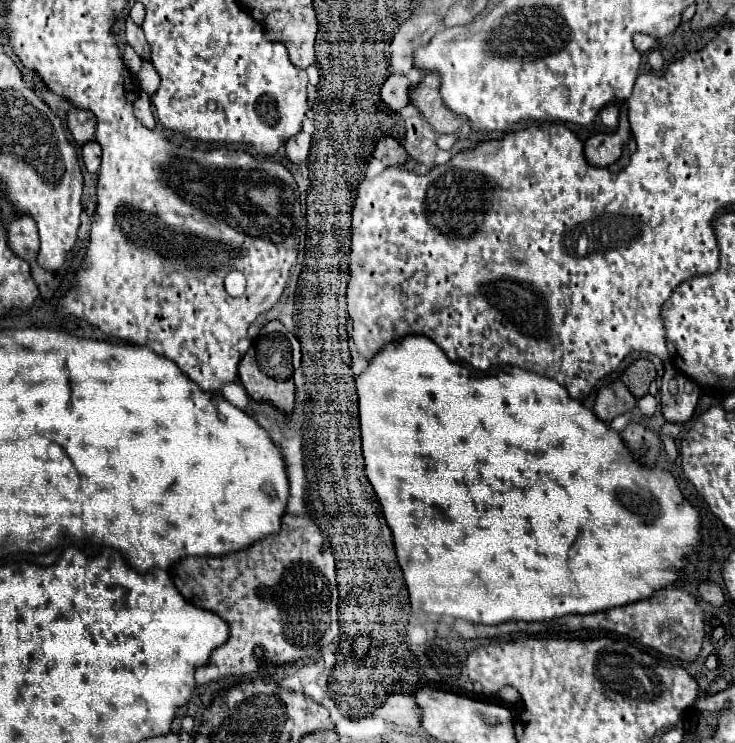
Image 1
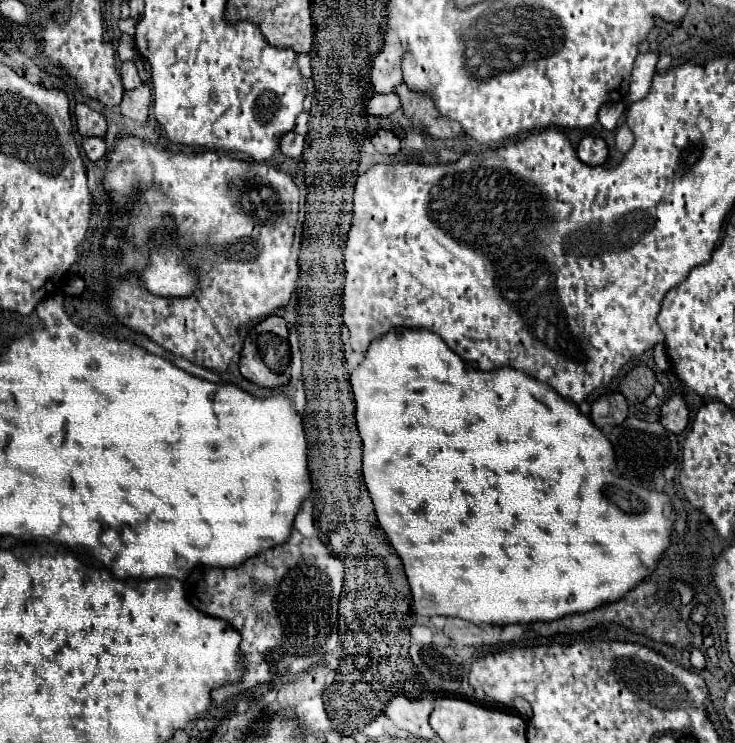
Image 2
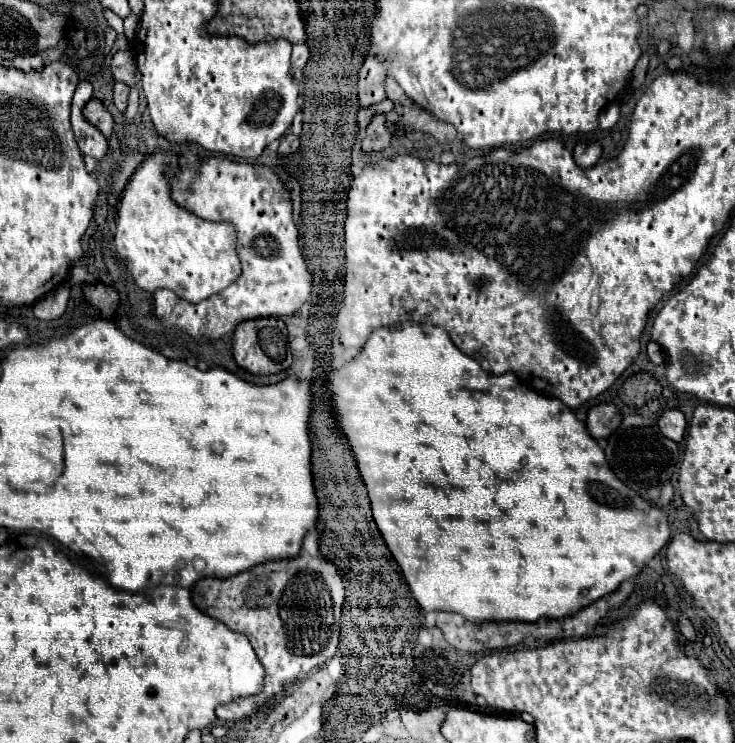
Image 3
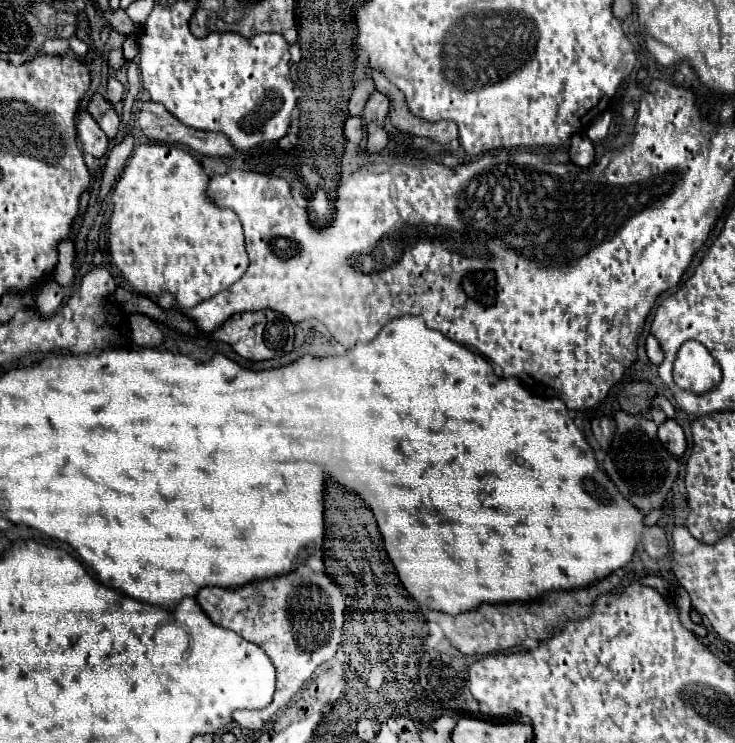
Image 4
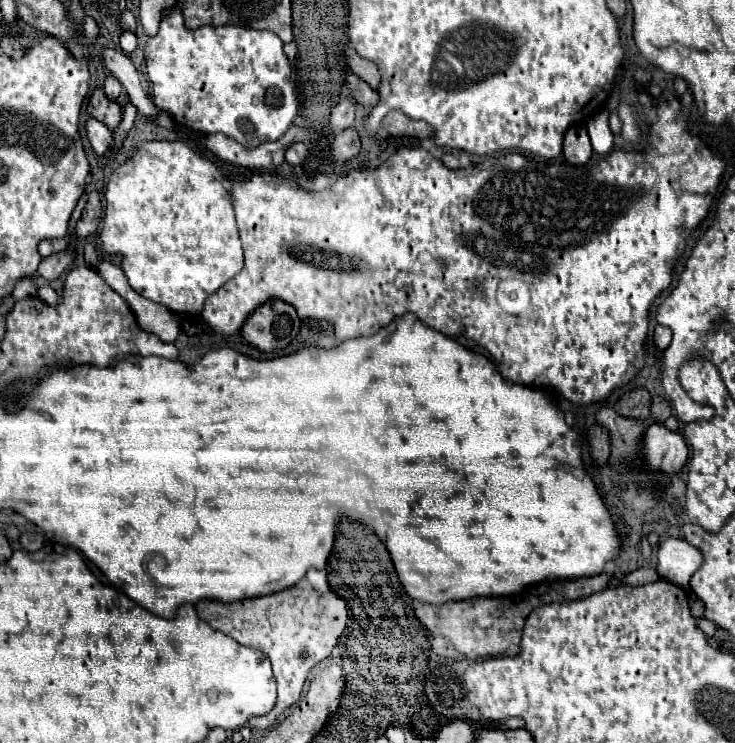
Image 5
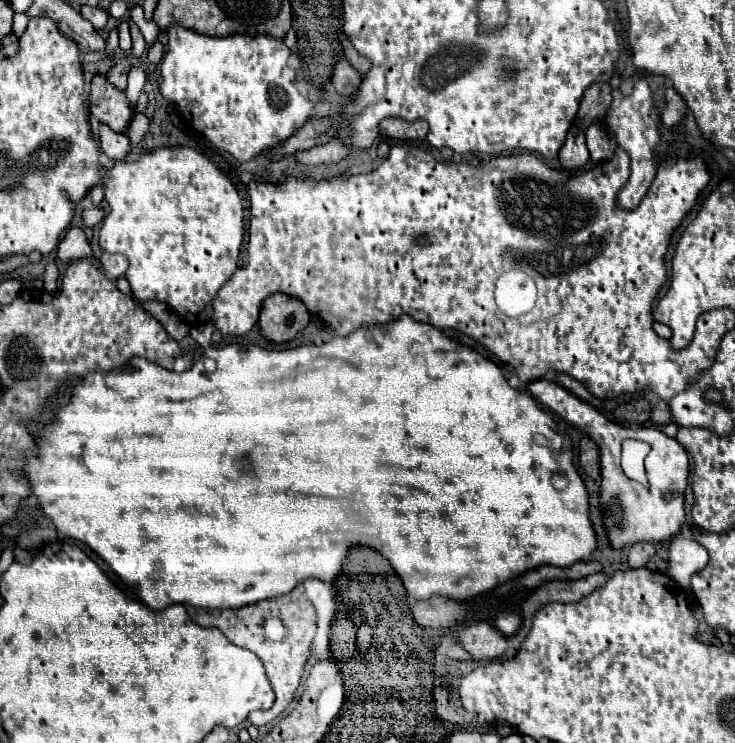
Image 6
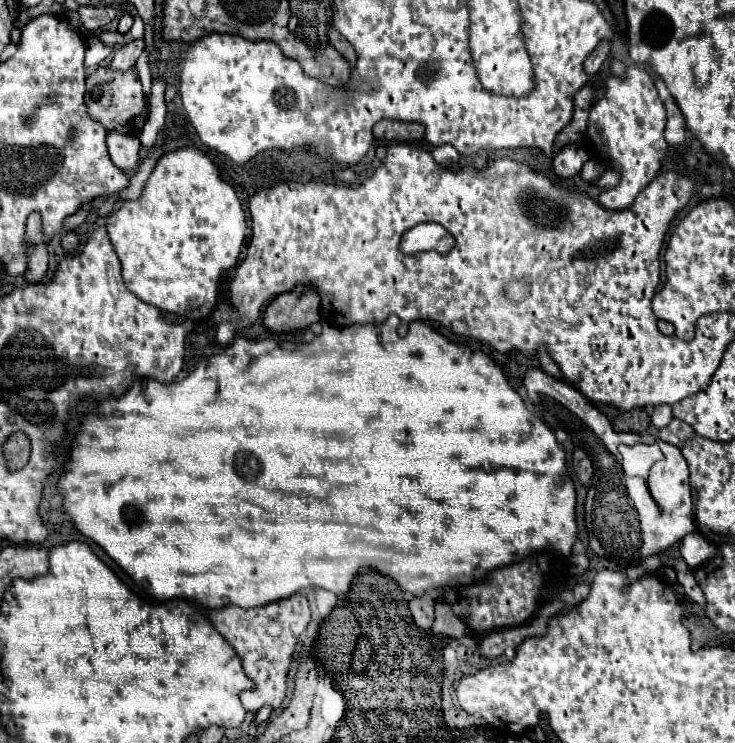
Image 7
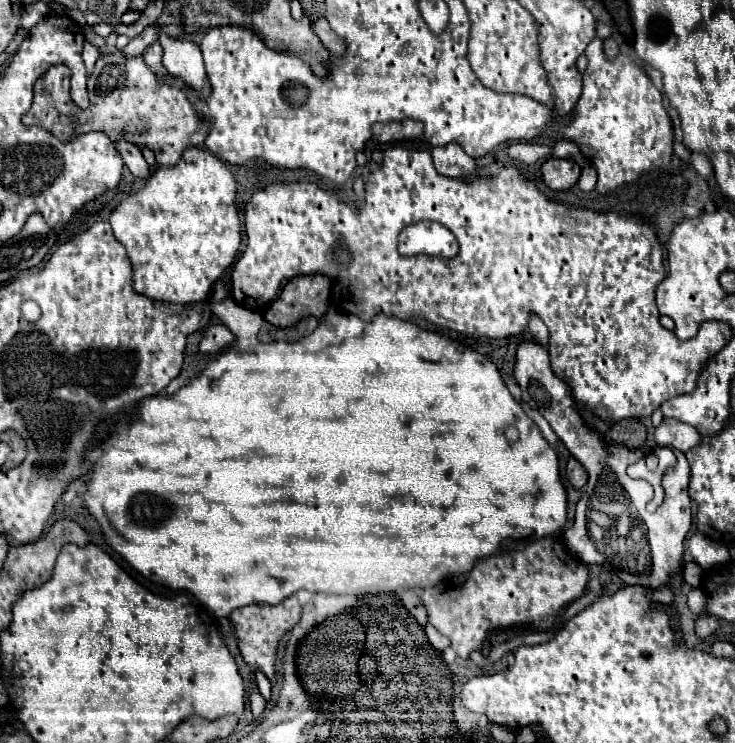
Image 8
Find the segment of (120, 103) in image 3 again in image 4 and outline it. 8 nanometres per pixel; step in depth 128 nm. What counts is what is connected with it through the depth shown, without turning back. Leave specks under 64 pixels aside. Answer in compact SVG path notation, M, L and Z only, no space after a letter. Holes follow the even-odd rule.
M108 80L108 94L106 94L106 98L112 104L118 104L118 102L122 102L122 96L124 96L124 86L118 80Z

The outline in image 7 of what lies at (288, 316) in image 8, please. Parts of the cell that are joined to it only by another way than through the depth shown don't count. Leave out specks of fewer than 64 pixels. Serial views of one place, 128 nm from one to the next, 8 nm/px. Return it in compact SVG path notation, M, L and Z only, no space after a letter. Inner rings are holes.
M296 286L294 292L276 296L266 312L264 326L274 332L294 332L320 320L320 298L314 288Z

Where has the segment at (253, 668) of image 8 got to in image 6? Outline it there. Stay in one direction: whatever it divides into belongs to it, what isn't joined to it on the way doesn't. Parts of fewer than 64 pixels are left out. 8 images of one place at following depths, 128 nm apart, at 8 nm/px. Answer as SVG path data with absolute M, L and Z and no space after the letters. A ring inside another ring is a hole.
M300 584L296 590L292 590L286 596L262 600L262 602L244 606L244 608L204 610L204 608L188 606L186 610L196 624L200 624L204 628L210 628L210 626L218 628L232 644L252 650L264 662L266 674L276 692L276 702L268 712L252 712L248 716L248 720L254 726L264 726L264 724L272 722L278 714L282 714L282 710L290 704L290 700L294 698L294 694L300 686L304 664L310 658L310 648L312 648L312 640L314 640L316 626L318 626L316 610L314 610L312 602L306 598L304 586Z

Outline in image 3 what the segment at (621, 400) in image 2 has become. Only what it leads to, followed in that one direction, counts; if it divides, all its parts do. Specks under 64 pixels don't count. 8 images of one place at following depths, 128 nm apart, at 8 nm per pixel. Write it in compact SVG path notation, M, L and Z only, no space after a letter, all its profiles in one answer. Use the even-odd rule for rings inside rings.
M598 404L588 412L586 424L588 424L588 432L600 440L600 438L608 438L622 422L622 414L614 404Z

